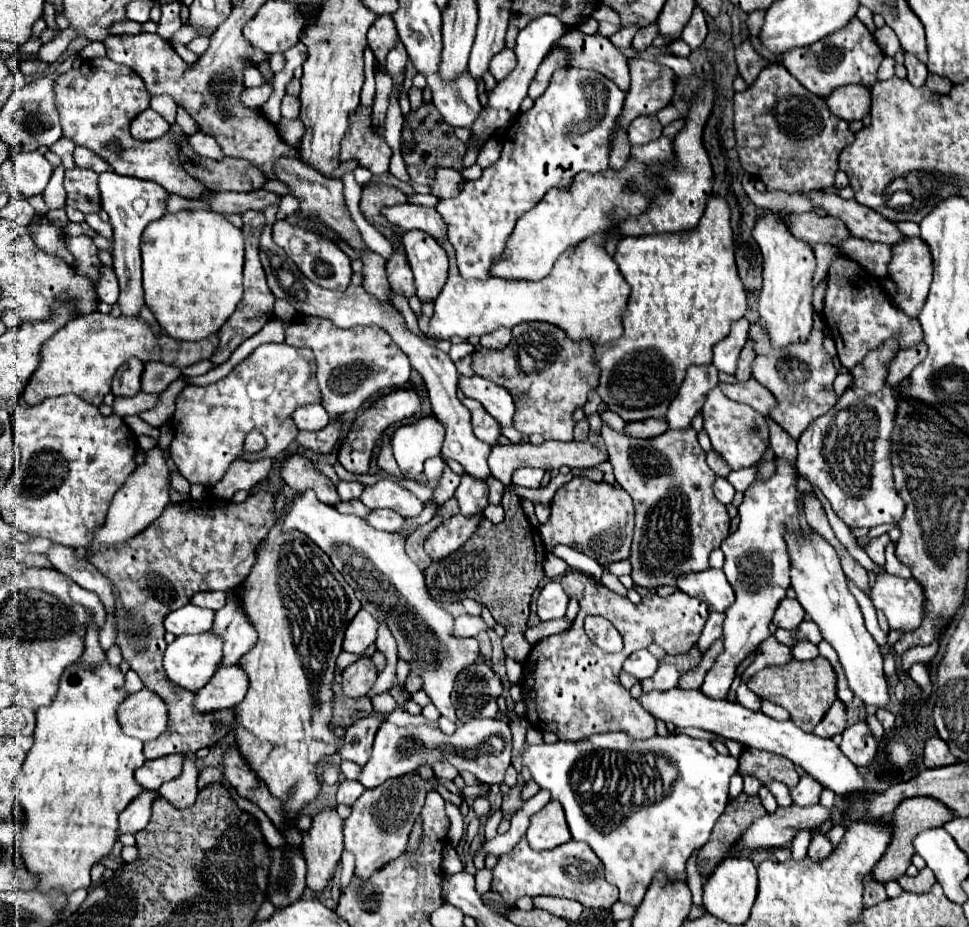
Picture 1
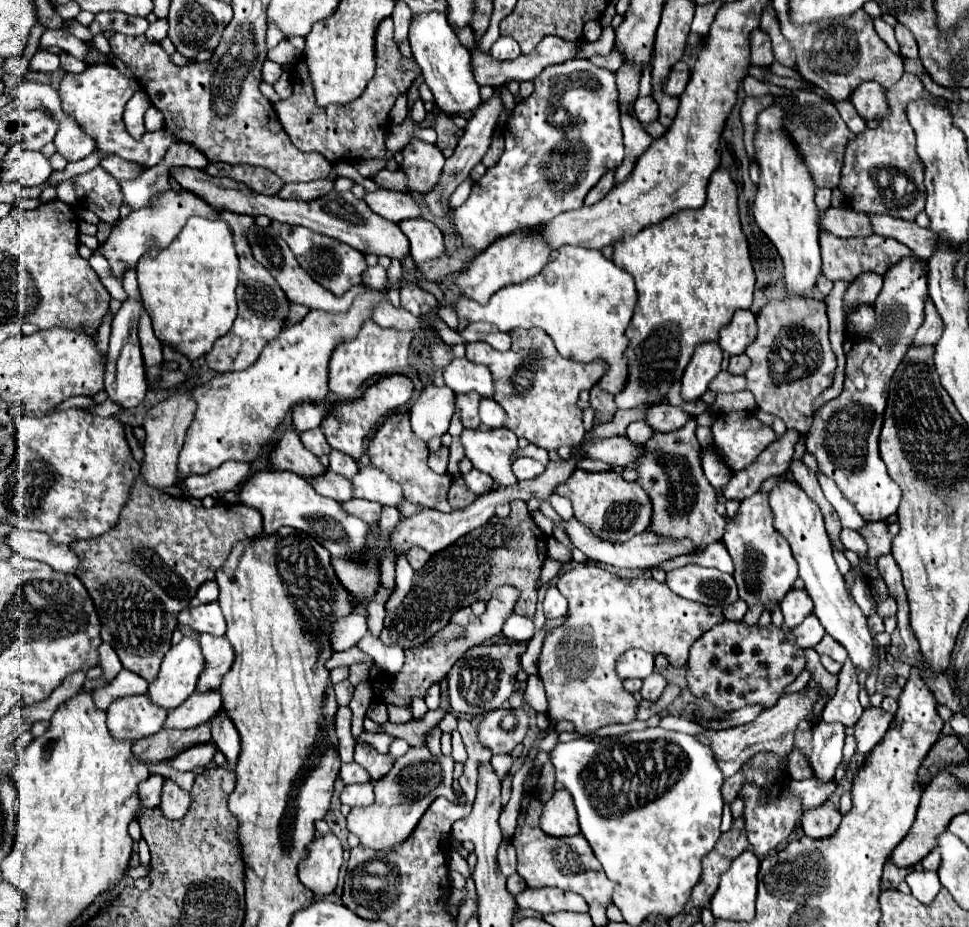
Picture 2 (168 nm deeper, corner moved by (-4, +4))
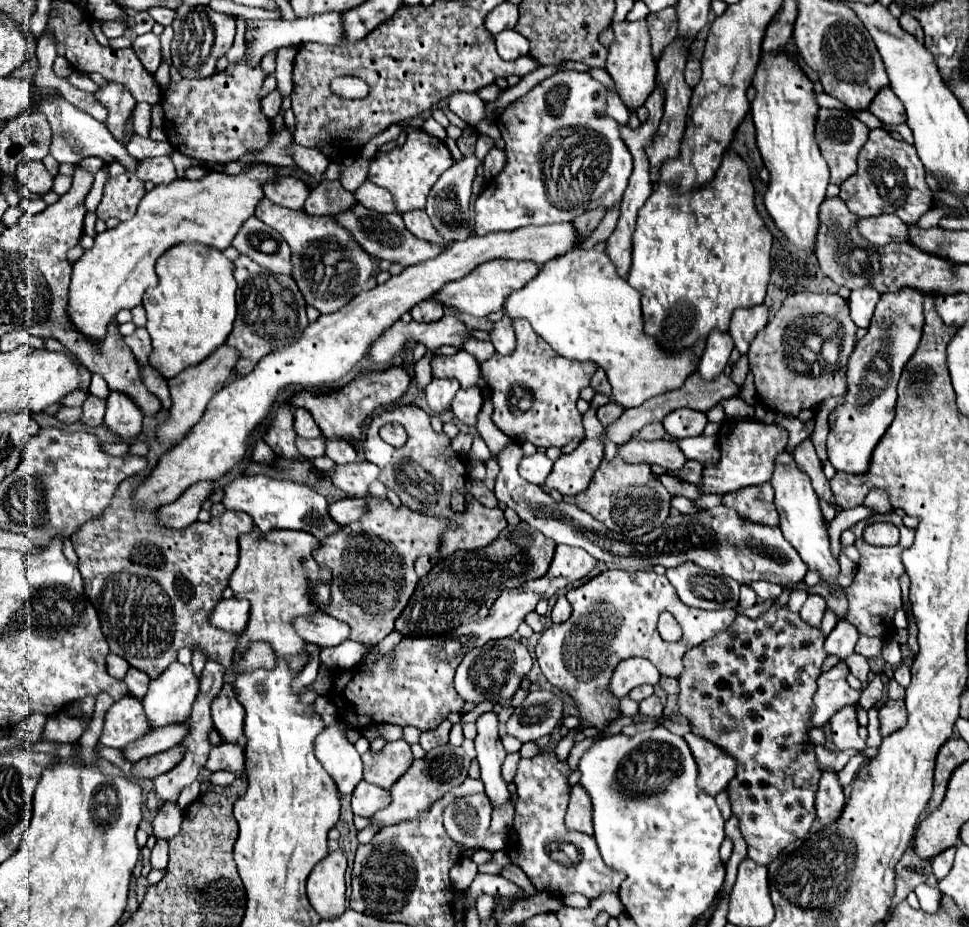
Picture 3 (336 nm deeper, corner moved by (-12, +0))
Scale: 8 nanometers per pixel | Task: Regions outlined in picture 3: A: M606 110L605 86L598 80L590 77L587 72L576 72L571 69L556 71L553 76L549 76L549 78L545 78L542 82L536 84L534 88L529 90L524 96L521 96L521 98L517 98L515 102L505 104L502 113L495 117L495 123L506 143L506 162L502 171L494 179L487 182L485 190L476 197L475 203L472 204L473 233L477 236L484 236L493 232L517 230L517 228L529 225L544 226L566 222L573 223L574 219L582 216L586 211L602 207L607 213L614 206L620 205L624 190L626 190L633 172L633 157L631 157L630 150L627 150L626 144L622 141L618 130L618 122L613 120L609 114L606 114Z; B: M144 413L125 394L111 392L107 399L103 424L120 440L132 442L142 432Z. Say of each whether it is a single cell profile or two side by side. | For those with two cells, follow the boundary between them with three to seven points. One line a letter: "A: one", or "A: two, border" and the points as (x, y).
A: one
B: one

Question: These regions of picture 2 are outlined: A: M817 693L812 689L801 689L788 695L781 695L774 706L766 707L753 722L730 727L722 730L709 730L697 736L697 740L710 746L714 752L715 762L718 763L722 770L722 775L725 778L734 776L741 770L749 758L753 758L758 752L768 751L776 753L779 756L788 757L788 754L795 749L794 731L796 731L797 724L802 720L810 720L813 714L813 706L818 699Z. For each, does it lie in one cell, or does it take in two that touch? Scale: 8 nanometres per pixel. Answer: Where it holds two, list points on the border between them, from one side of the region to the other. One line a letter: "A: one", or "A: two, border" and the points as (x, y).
A: one

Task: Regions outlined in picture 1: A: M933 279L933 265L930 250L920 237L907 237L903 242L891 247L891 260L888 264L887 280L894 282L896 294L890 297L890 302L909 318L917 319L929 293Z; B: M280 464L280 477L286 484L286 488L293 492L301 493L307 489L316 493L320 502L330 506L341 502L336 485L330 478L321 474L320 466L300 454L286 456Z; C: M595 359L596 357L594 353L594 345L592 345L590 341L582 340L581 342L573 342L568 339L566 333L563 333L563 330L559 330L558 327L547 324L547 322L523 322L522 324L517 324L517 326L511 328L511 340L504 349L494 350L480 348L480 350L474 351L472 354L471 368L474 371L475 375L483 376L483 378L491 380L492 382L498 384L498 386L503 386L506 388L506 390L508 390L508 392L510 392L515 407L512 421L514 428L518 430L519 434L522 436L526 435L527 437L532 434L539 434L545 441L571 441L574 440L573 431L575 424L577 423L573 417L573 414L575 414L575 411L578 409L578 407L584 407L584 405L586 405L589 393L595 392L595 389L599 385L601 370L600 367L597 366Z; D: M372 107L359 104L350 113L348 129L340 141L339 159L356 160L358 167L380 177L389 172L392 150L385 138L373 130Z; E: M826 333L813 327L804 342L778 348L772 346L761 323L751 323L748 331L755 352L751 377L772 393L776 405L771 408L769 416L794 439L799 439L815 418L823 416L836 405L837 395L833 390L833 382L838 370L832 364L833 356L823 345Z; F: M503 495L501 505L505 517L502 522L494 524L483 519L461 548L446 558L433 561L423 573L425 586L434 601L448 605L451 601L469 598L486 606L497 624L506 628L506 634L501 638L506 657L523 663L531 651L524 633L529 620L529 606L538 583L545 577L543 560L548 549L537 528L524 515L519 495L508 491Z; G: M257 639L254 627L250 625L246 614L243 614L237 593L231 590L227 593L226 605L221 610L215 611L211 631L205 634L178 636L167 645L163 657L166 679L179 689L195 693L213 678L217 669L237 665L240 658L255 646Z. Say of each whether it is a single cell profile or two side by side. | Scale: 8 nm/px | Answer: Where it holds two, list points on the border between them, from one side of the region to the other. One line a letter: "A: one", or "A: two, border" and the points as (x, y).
A: one
B: one
C: one
D: one
E: one
F: one
G: two, border (210, 633), (214, 633), (222, 640), (221, 656), (218, 659), (217, 668)

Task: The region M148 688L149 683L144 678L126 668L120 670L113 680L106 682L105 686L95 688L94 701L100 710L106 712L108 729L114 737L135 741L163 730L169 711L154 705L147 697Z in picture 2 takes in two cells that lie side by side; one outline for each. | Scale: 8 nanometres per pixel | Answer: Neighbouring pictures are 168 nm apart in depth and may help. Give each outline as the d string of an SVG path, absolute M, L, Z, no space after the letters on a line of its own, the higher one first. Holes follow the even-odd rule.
M126 668L120 670L113 680L93 691L94 701L100 710L108 709L113 700L123 696L147 694L149 683L135 672Z
M141 694L117 698L105 712L114 737L135 741L163 730L169 711L154 705L147 694Z

